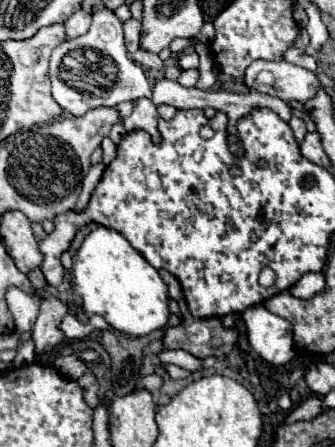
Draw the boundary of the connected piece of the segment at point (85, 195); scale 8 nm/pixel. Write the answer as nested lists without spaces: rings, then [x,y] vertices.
[[[102,162],[91,166],[87,176],[85,177],[85,180],[83,180],[82,191],[76,202],[76,205],[72,209],[73,211],[80,212],[86,207],[92,192],[103,176],[105,169],[106,165]]]

